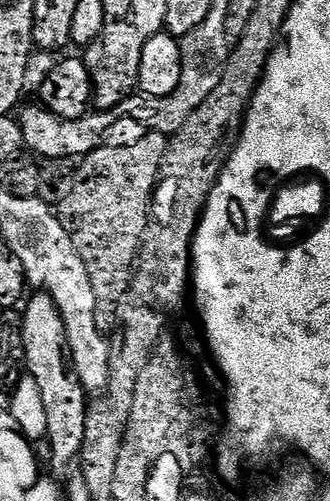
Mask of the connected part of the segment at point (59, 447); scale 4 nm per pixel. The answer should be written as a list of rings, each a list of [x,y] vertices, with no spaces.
[[[37,293],[39,294],[25,308],[21,338],[27,362],[26,371],[35,378],[36,388],[47,412],[46,437],[51,448],[51,472],[54,477],[63,478],[70,471],[69,462],[76,461],[81,453],[89,400],[82,382],[74,372],[72,352],[62,315],[48,293]]]

